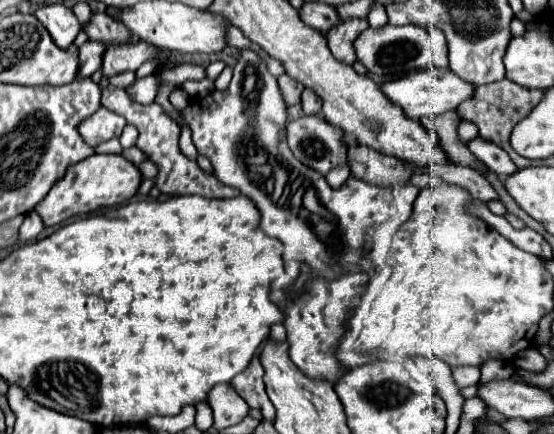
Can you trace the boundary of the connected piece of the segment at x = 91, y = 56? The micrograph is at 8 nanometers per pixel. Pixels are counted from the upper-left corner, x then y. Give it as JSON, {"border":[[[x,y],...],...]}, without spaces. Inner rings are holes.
{"border":[[[86,41],[78,49],[78,77],[90,77],[94,71],[100,69],[102,51],[106,51],[102,43],[90,43],[90,41]]]}

